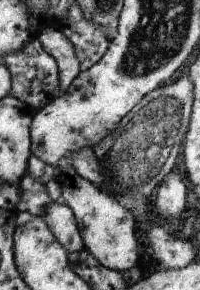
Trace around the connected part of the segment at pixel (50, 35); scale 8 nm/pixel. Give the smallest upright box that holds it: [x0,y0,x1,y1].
[38,26,81,95]

